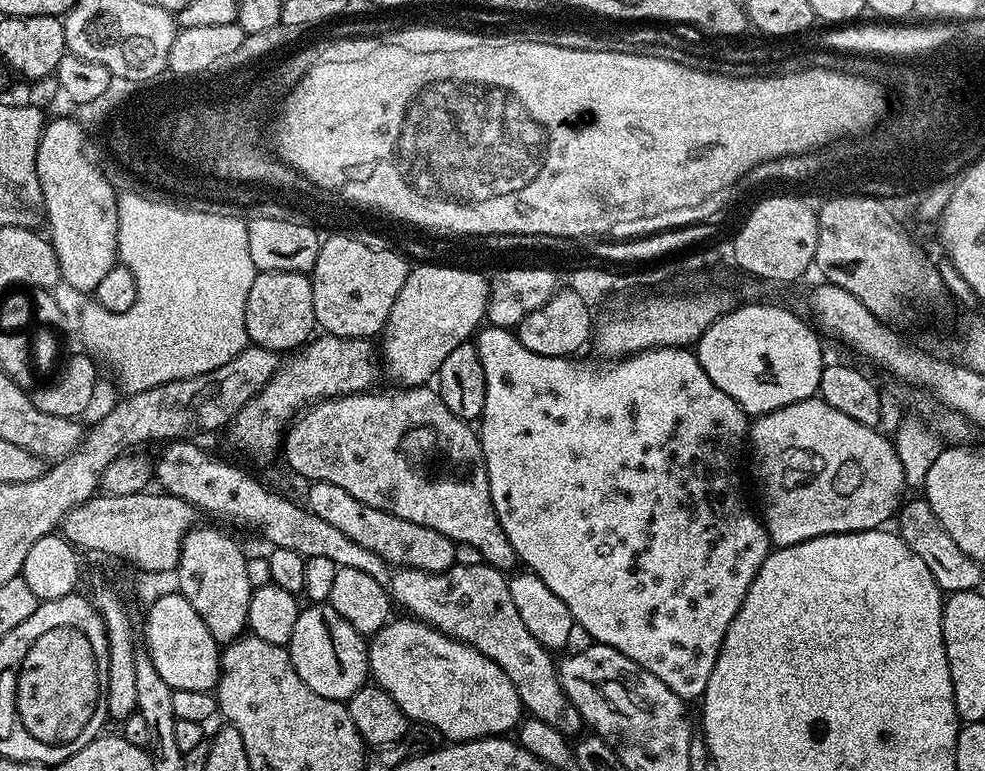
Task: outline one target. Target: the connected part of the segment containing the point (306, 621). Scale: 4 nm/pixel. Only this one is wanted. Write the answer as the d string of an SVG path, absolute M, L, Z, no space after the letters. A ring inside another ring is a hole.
M312 602L301 607L298 622L294 622L294 634L290 634L290 642L286 647L294 670L298 670L298 678L302 678L302 682L306 682L314 694L322 694L322 698L347 702L369 679L368 644L365 637L360 636L358 630L354 630L354 626L350 626L350 622L346 622L346 618L342 618L342 614L338 614L338 610L334 610L327 602Z

